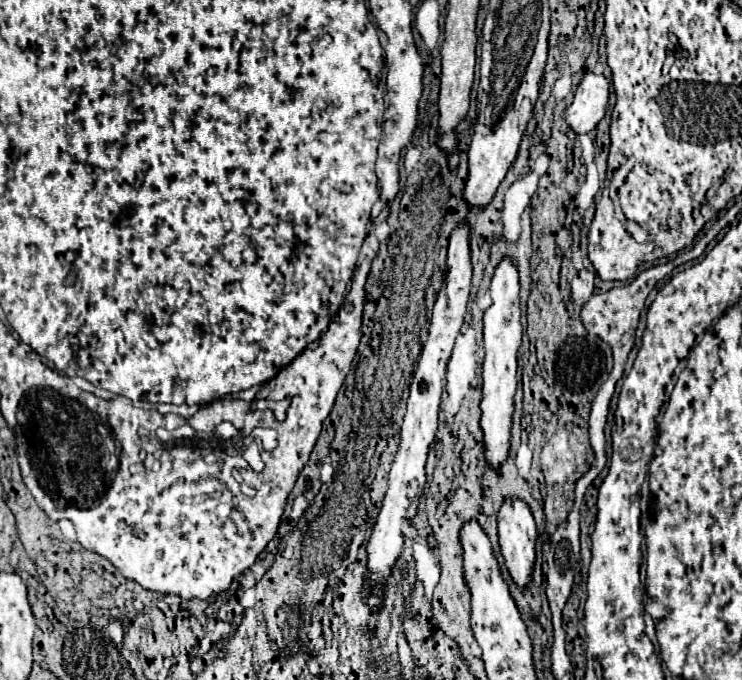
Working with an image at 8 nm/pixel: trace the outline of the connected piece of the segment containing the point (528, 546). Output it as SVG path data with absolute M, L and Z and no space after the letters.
M505 498L497 516L499 544L517 586L525 586L531 580L535 562L535 540L537 528L527 502L519 498Z

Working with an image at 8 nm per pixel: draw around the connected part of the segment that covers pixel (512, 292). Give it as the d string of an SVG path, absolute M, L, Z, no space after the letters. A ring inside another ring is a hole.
M503 256L495 268L495 276L489 286L493 304L485 310L485 364L483 364L483 400L481 400L481 428L485 432L485 458L489 466L499 468L509 450L509 430L513 414L513 396L517 386L517 348L521 344L519 322L519 270L511 256Z

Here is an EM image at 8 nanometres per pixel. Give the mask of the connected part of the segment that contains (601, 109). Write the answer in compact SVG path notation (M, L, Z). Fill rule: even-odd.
M587 72L575 90L575 100L565 112L565 120L575 134L591 132L605 116L609 84L603 74Z

